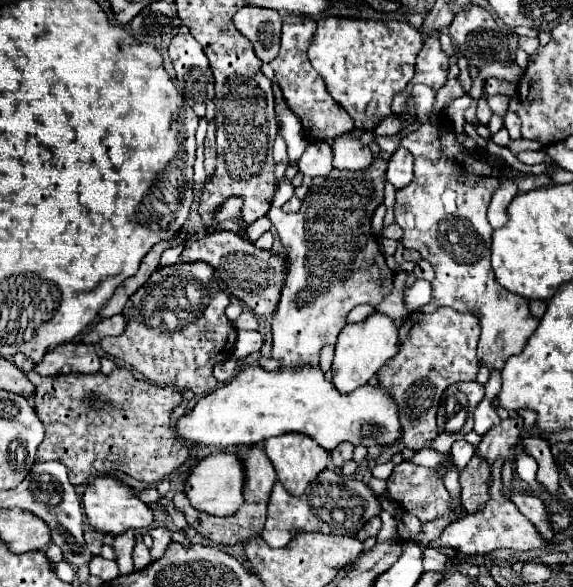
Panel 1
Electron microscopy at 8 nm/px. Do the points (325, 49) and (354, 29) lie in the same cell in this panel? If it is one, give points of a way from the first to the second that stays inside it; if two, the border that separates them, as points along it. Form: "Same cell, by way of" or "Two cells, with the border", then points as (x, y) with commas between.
Same cell, by way of (339, 43)

